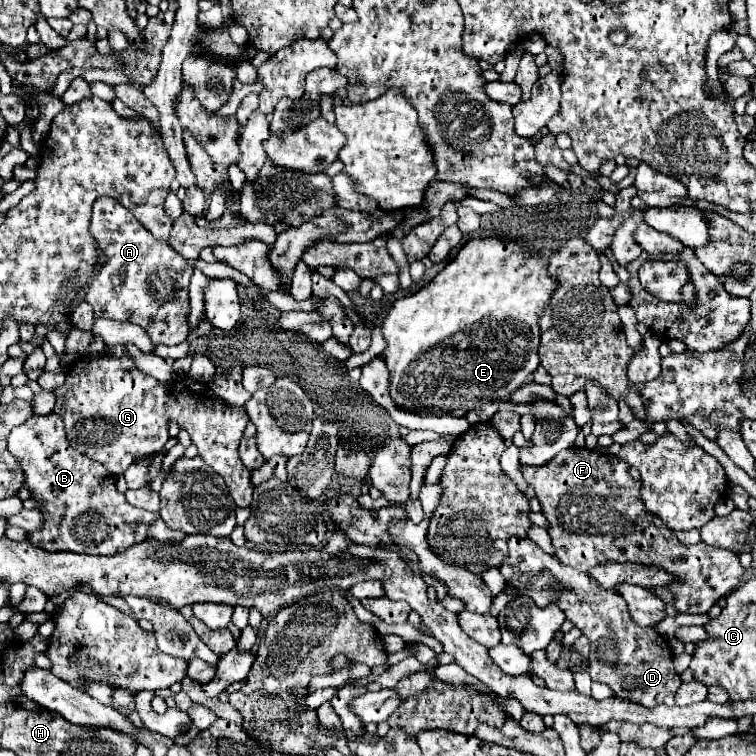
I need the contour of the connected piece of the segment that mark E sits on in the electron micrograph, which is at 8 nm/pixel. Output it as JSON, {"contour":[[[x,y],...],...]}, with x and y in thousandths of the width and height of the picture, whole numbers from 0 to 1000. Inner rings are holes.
{"contour":[[[624,315],[569,376],[545,392],[526,394],[505,429],[513,452],[508,476],[516,489],[516,511],[526,537],[558,550],[622,550],[619,545],[627,542],[627,537],[672,526],[685,516],[714,484],[712,421],[738,381],[738,370],[725,360],[725,349],[722,339],[698,336],[690,320]],[[567,484],[590,484],[590,495],[582,495],[587,489],[567,489]]]}

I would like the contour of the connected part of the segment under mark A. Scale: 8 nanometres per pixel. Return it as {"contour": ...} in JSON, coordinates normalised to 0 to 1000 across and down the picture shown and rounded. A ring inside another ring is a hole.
{"contour":[[[130,262],[130,267],[124,270],[119,307],[130,317],[130,325],[143,341],[140,349],[132,354],[132,360],[122,368],[119,381],[114,384],[114,397],[124,407],[124,418],[183,429],[209,455],[230,458],[243,452],[249,444],[246,418],[251,413],[249,376],[254,365],[254,349],[246,341],[241,341],[222,320],[209,320],[209,315],[196,310],[196,304],[167,275],[156,272],[156,267],[151,267],[148,262]]]}

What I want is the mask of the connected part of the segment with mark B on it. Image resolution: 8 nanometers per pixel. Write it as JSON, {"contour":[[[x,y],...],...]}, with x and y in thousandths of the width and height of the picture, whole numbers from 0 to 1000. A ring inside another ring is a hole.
{"contour":[[[77,548],[45,550],[19,566],[11,577],[11,595],[26,606],[34,643],[42,659],[53,664],[58,680],[56,701],[40,706],[40,717],[50,725],[63,730],[90,728],[148,735],[193,714],[198,690],[212,685],[212,680],[172,669],[167,656],[153,648],[153,632],[130,611],[108,606],[108,601],[87,585],[87,571]],[[106,688],[111,688],[111,696],[103,696]]]}

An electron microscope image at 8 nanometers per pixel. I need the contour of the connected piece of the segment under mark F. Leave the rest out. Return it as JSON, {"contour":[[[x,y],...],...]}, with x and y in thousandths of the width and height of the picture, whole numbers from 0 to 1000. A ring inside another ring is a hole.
{"contour":[[[751,593],[725,614],[690,622],[693,635],[706,643],[725,688],[733,735],[765,757],[775,757],[802,741],[868,746],[902,765],[902,775],[886,780],[894,788],[894,804],[907,812],[931,812],[950,791],[966,786],[984,759],[976,735],[960,725],[931,717],[905,722],[876,688],[849,669],[849,632],[839,616],[810,601],[794,601],[775,593]]]}

